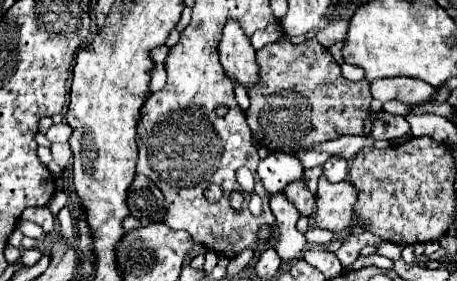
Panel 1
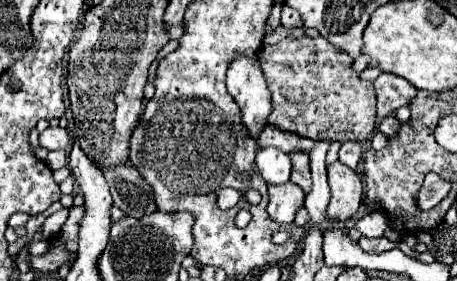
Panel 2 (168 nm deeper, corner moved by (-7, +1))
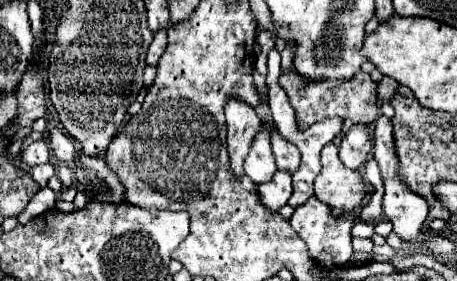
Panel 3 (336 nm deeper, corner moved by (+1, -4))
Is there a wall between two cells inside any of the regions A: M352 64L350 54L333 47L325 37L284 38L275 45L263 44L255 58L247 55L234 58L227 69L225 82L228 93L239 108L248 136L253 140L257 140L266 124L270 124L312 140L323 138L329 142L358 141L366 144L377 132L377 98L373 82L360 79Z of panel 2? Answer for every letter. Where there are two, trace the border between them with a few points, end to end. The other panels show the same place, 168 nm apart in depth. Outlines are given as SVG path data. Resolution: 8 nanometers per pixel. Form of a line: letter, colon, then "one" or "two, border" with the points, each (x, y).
A: two, border (256, 56), (270, 94), (271, 110), (267, 116), (268, 123)

